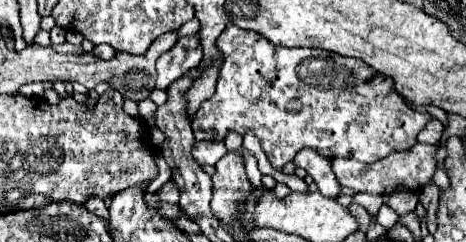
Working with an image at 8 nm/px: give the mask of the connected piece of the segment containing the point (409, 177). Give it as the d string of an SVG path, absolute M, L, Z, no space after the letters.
M416 143L408 151L396 151L376 163L360 163L354 159L332 159L332 169L340 185L346 185L354 191L372 193L372 195L388 195L396 191L422 191L426 183L432 181L436 173L436 145Z

